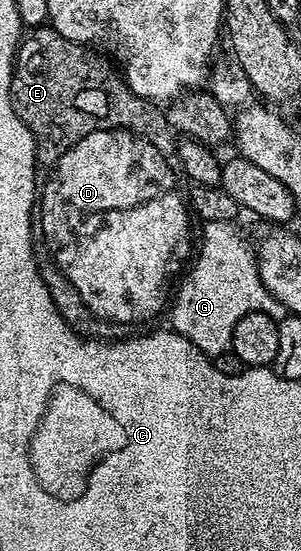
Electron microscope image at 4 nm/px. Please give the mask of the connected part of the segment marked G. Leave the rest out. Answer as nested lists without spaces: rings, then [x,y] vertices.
[[[211,222],[202,227],[197,261],[186,274],[181,289],[178,292],[176,289],[172,301],[172,331],[187,338],[187,342],[194,344],[204,356],[210,358],[232,349],[235,326],[247,314],[266,312],[277,318],[283,312],[280,302],[263,286],[254,249],[237,233],[237,226],[233,222]]]

